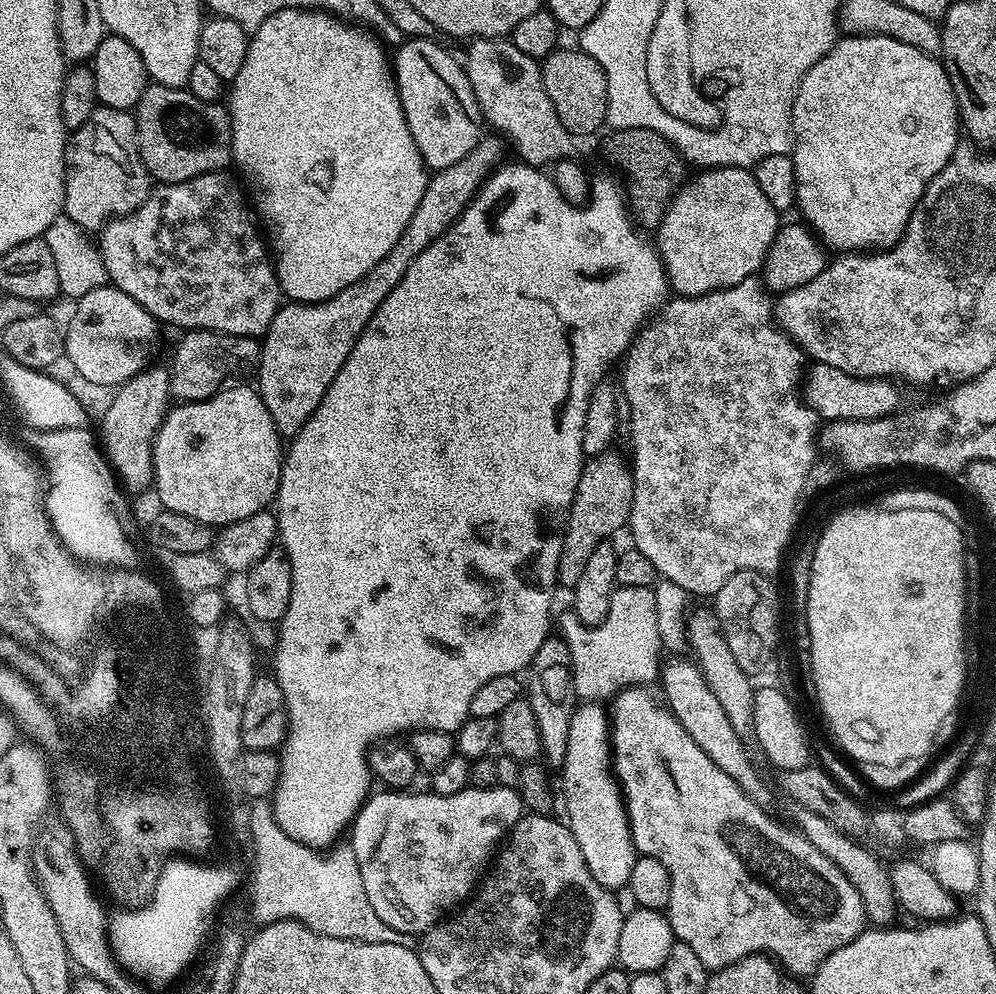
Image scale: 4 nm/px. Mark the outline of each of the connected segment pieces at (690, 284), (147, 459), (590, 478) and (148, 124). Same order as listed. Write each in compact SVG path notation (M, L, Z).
M713 166L701 171L699 174L701 176L696 176L693 180L691 177L691 179L681 187L680 191L677 192L671 204L669 204L666 214L662 218L660 227L655 229L654 232L654 236L656 236L654 237L654 243L656 247L660 249L660 257L662 258L664 269L668 275L668 283L671 291L675 293L677 297L701 296L702 294L713 292L714 290L729 288L738 282L742 282L746 278L757 275L764 267L764 260L767 258L770 246L774 242L776 231L782 227L781 213L777 212L774 206L770 206L770 198L766 198L766 194L762 194L762 190L758 187L758 182L756 181L755 171L746 168L718 168Z
M149 366L130 378L125 384L119 385L116 397L108 404L104 417L100 420L99 439L102 442L102 452L119 483L125 484L132 492L140 492L153 483L152 474L152 443L156 441L156 431L170 411L170 393L167 367L155 368Z
M609 450L585 459L584 469L578 478L578 490L574 490L574 502L572 509L568 512L568 522L564 526L564 549L558 558L558 570L556 571L556 582L561 589L571 590L576 587L578 578L582 578L582 570L586 570L586 562L590 562L590 554L598 550L598 546L605 543L616 531L627 525L632 513L634 502L634 478L627 459L624 460L616 453L616 450Z
M149 83L136 103L136 141L140 144L140 161L146 166L149 177L161 184L186 182L190 178L198 178L198 174L219 172L233 163L232 158L232 120L228 116L227 107L220 102L202 102L202 98L194 98L184 88L171 88L165 84Z

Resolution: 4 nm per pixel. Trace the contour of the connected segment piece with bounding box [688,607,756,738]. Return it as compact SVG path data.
M693 607L688 613L688 645L694 655L696 665L702 670L710 690L722 702L722 710L726 710L726 718L730 718L730 726L738 730L738 734L748 738L753 735L754 726L754 698L756 688L752 684L753 677L738 666L730 645L722 634L722 626L718 622L715 611L711 607Z

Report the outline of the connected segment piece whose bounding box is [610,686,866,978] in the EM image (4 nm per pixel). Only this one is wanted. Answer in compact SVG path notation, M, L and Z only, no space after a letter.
M633 686L616 693L610 704L610 747L614 775L619 783L620 791L624 794L624 806L628 810L628 825L632 831L632 841L637 853L650 858L658 858L658 862L662 862L666 870L670 870L670 902L666 915L673 934L676 935L679 943L690 946L690 950L698 954L702 966L706 966L709 970L719 970L747 956L763 954L775 960L785 973L793 978L815 976L822 962L826 962L826 958L830 958L834 950L854 942L854 938L858 938L860 933L865 931L866 917L862 898L858 898L858 890L854 890L854 886L850 884L850 878L846 878L846 874L835 862L826 858L826 854L810 846L808 839L789 827L787 823L786 825L779 824L774 817L767 816L764 813L767 811L761 805L755 804L744 793L742 786L738 786L738 782L734 782L734 778L726 774L726 770L718 770L718 766L714 766L714 762L706 758L706 753L699 748L698 742L694 742L694 738L690 738L690 734L682 730L678 718L674 718L674 714L668 711L658 699L657 693L655 696L652 690L648 686Z

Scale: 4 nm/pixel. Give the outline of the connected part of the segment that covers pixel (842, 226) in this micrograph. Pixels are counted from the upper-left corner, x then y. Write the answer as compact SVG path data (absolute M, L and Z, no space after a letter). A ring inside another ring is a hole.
M845 35L843 38L837 39L835 46L828 51L821 60L819 60L811 70L804 73L802 82L798 86L796 91L796 97L792 103L790 109L790 115L792 115L792 120L790 119L790 127L792 130L792 143L794 145L790 155L792 161L794 162L794 174L796 175L796 203L795 207L800 208L803 223L807 224L813 232L816 233L821 244L824 245L825 249L831 250L832 248L836 251L836 254L860 254L865 250L887 250L900 241L900 237L904 235L904 231L908 228L908 223L912 217L912 212L916 209L916 203L924 197L924 191L926 186L932 179L937 176L944 169L944 167L952 161L952 155L956 149L957 144L961 143L962 140L962 125L960 122L960 110L956 106L956 95L952 89L952 83L948 77L948 72L944 69L943 63L936 56L928 56L922 50L918 50L914 46L910 46L906 42L898 42L894 38L889 36L849 36Z

